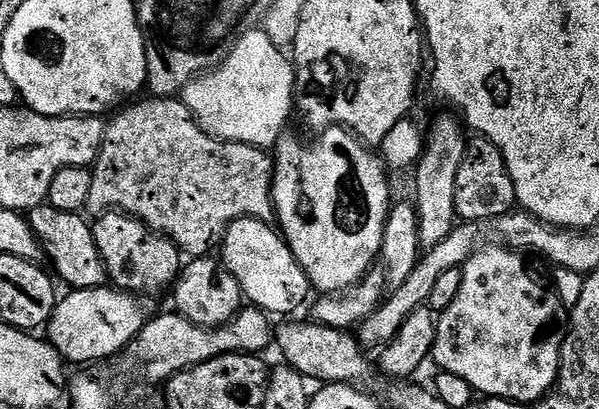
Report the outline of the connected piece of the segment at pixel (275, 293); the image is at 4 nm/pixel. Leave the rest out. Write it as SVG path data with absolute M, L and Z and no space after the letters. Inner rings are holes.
M242 217L232 221L220 241L223 266L239 282L241 295L255 309L270 316L278 314L281 318L293 315L311 293L311 282L297 258L290 252L288 243L271 223L257 218Z

